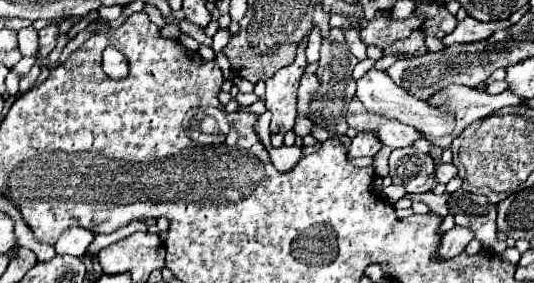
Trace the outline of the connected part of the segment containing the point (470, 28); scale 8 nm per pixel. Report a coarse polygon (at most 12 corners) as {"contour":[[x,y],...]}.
{"contour":[[465,18],[453,34],[443,38],[445,46],[455,42],[481,42],[495,30],[513,26],[511,20],[479,22]]}

